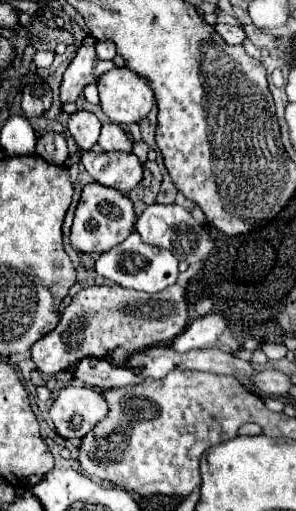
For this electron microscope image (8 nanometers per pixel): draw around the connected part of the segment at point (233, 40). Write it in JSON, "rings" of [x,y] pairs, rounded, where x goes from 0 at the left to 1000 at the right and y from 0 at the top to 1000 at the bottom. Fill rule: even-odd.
{"rings":[[[733,47],[733,63],[760,74],[767,86],[821,86],[834,78],[834,67],[814,51],[767,51],[767,47]]]}

